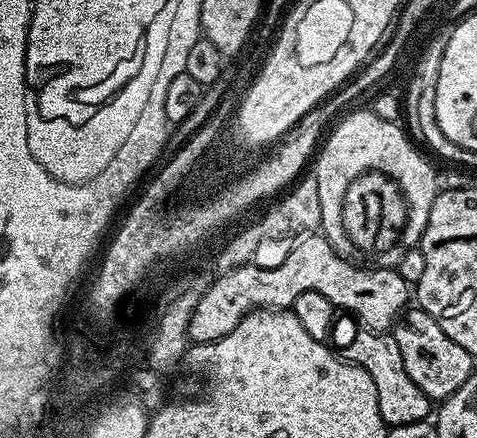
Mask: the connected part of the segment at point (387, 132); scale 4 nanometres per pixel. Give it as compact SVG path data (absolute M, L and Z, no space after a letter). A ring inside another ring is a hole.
M369 109L354 111L355 110L352 110L350 113L347 113L352 113L352 115L344 114L342 118L330 128L329 134L322 140L321 146L318 148L317 154L313 159L313 174L317 181L317 197L321 197L321 221L323 222L321 231L325 238L333 245L333 249L336 253L342 255L343 258L352 261L362 261L364 264L373 267L394 268L402 261L403 254L406 253L406 251L418 248L419 238L425 233L425 225L429 221L429 209L433 209L433 201L437 194L435 171L431 168L430 161L407 140L407 135L402 131L402 126L400 126L399 123L385 121L381 117L377 117Z

